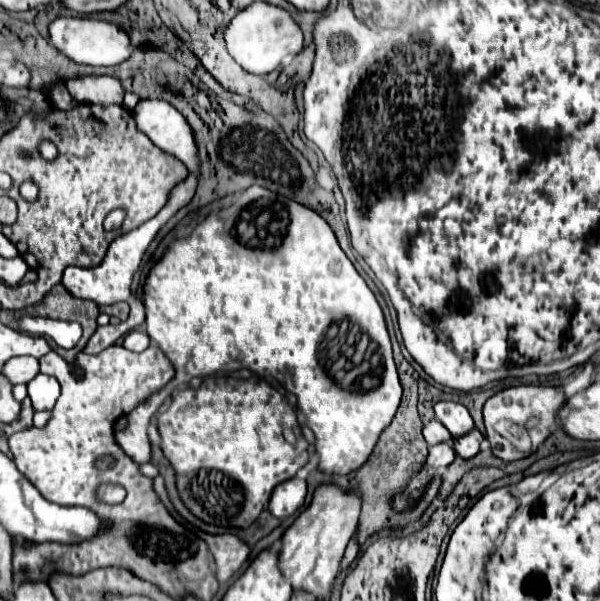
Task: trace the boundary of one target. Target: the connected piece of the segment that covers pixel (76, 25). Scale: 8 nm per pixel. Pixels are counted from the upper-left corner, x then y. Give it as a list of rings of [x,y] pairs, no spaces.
[[[59,17],[51,23],[49,35],[51,35],[51,45],[77,63],[119,65],[131,55],[131,39],[127,31],[109,21],[99,21],[89,17]]]

